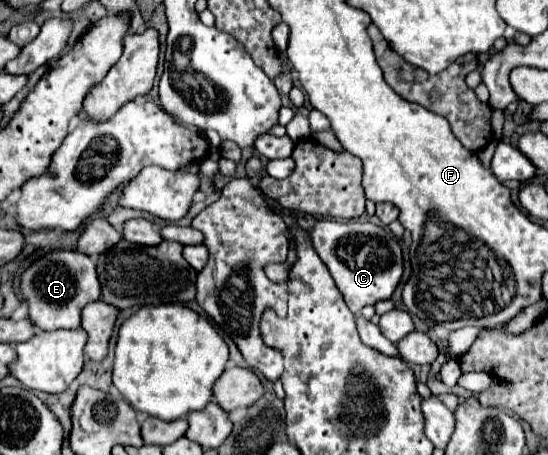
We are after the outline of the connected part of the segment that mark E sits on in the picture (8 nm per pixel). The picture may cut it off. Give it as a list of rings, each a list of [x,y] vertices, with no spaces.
[[[55,249],[35,259],[21,273],[19,289],[27,303],[31,323],[43,331],[77,329],[81,325],[81,309],[87,303],[97,301],[101,295],[101,285],[91,257],[69,249]]]

